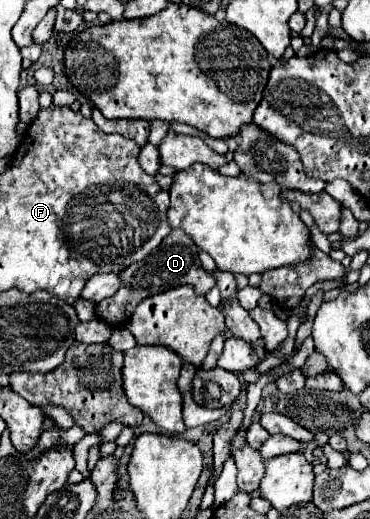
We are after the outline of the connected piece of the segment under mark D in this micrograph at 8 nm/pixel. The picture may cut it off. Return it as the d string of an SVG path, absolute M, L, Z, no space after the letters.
M171 230L171 234L161 242L157 252L151 252L145 260L135 262L121 272L121 288L113 296L109 296L97 304L99 318L103 318L113 328L121 328L131 320L135 306L143 298L153 296L157 292L165 292L169 288L181 286L181 284L193 286L197 294L207 294L215 286L215 278L203 270L197 252L199 252L197 246L193 244L193 240L189 236L185 236L185 232Z

